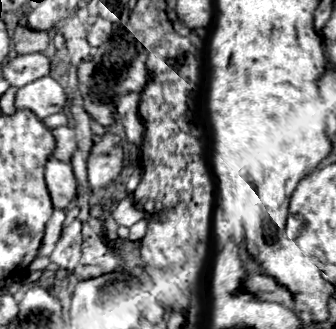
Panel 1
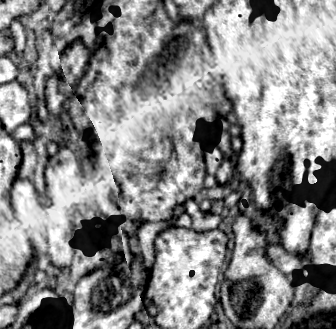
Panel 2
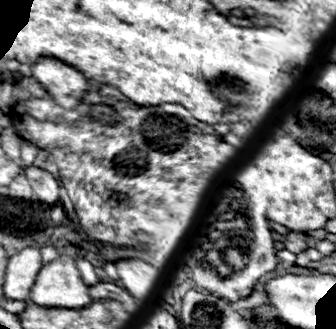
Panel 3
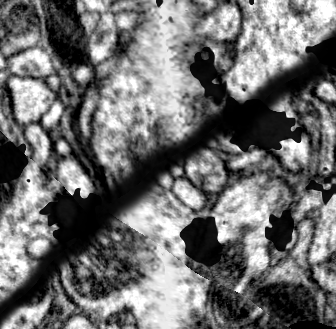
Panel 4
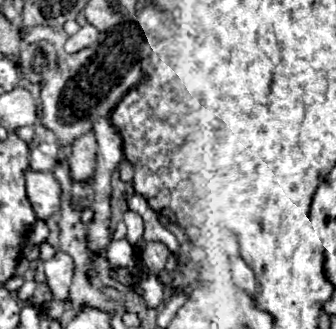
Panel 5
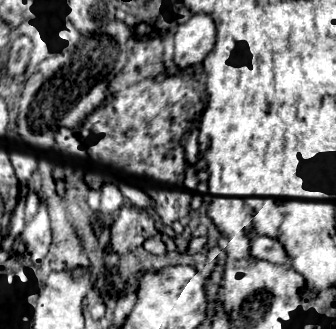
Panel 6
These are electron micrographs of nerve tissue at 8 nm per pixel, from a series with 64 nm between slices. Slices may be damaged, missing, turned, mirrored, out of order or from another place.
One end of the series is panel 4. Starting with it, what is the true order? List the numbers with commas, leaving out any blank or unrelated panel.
4, 3, 2, 1, 6, 5

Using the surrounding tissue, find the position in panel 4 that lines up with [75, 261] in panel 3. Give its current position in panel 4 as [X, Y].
[53, 107]

